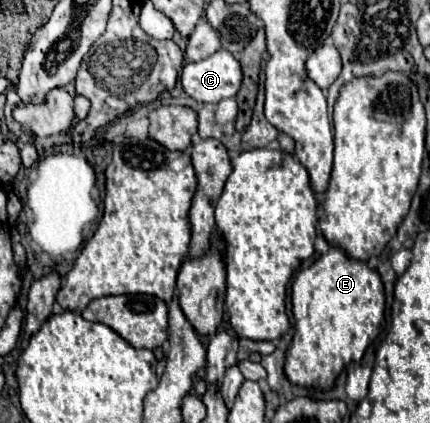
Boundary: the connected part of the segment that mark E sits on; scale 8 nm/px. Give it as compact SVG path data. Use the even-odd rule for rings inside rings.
M329 246L329 252L319 256L307 270L301 270L291 286L293 316L295 316L295 336L287 350L285 374L293 384L315 386L329 390L335 378L345 370L347 364L359 362L365 348L379 336L381 322L385 318L385 290L377 270L369 268L367 262L347 256L345 250Z

